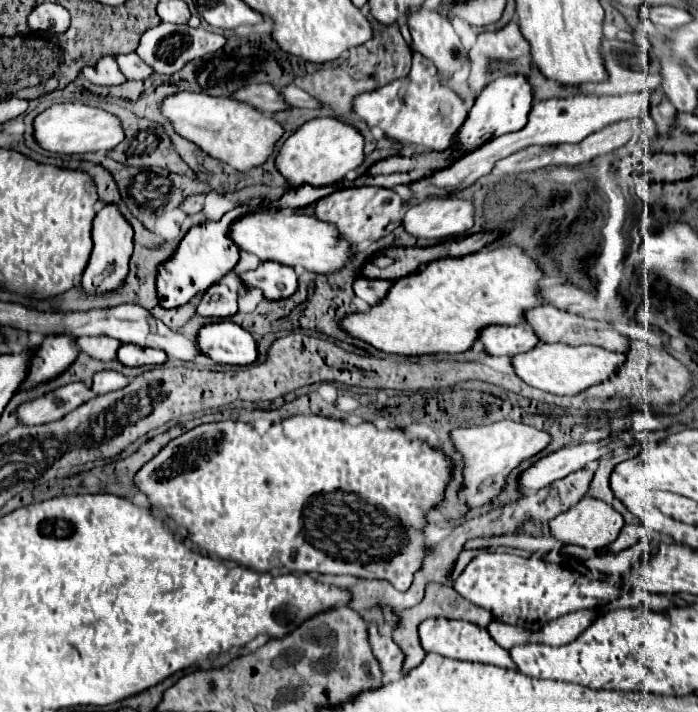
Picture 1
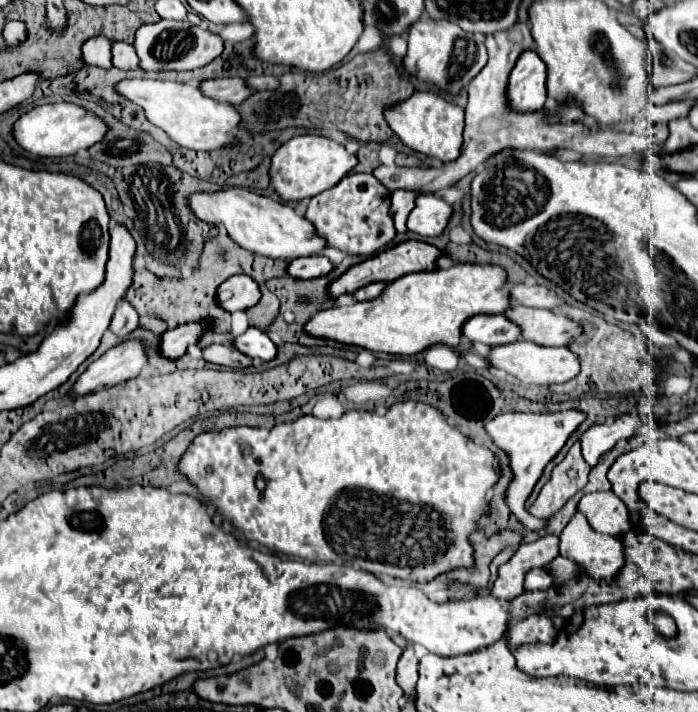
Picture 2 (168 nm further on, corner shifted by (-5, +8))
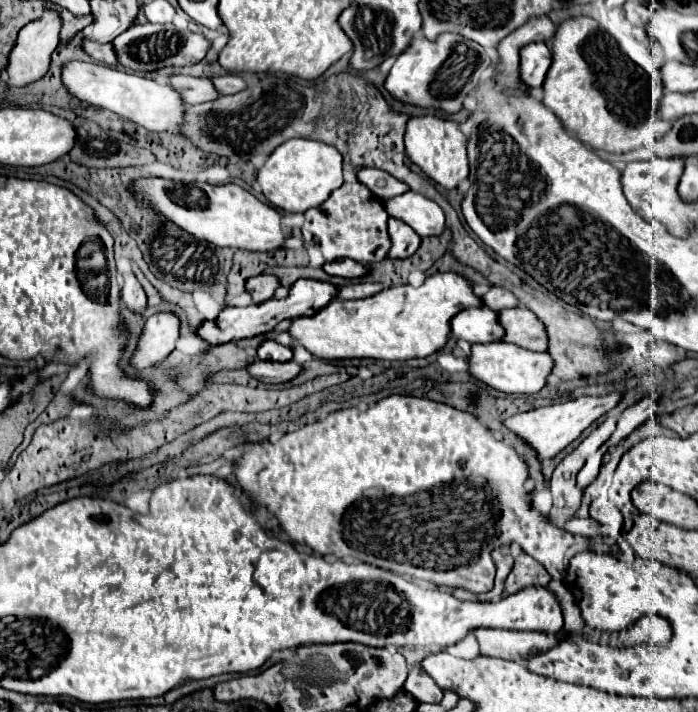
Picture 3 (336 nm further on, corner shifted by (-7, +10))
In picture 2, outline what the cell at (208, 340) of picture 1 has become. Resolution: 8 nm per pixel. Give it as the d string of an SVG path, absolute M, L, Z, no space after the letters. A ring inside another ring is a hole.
M249 327L243 335L235 337L235 347L251 359L261 361L271 361L277 355L277 345L267 337L265 331L259 331L255 327Z

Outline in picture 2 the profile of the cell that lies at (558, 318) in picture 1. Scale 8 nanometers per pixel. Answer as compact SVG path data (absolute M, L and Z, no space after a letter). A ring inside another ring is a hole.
M511 305L505 315L521 329L521 339L545 347L569 345L569 341L581 331L575 321L549 309Z

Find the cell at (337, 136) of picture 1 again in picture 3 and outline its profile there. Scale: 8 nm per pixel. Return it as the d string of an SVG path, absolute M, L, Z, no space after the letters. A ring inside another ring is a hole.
M289 139L279 145L259 169L257 183L273 207L291 213L307 211L311 207L319 207L333 189L343 185L343 157L333 145L323 141Z

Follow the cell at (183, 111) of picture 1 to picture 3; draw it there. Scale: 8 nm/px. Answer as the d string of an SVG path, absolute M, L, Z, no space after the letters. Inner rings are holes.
M73 61L63 65L63 83L69 89L69 93L75 95L77 99L95 107L109 109L149 131L179 133L179 129L183 127L187 103L179 97L179 91L167 83L157 83L155 79L119 71L117 67L83 63L83 61Z

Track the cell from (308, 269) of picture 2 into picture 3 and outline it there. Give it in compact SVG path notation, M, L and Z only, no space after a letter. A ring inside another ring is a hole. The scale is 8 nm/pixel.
M343 259L343 261L329 261L329 263L323 263L323 271L327 275L337 275L337 277L361 277L367 273L367 267L357 263L357 261L351 261L351 259Z

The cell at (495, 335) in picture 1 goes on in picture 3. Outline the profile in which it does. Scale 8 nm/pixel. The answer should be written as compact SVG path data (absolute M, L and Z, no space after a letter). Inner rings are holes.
M479 307L479 309L465 309L451 319L451 335L455 339L475 339L469 343L493 343L503 341L505 329L497 319L497 313Z

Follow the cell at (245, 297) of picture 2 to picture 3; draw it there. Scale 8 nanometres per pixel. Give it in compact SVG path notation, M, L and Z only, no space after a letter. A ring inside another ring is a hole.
M273 275L249 277L247 283L245 283L245 289L251 293L253 303L265 303L265 301L269 301L273 297L277 287L279 287L279 281Z

